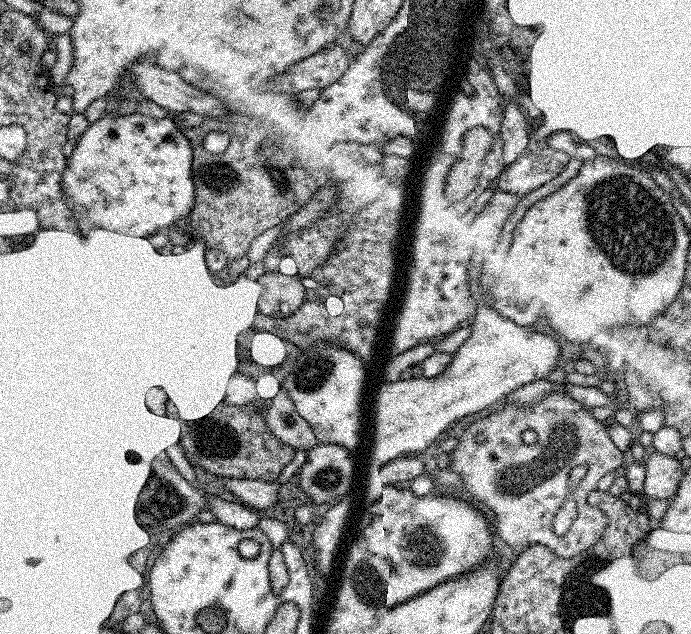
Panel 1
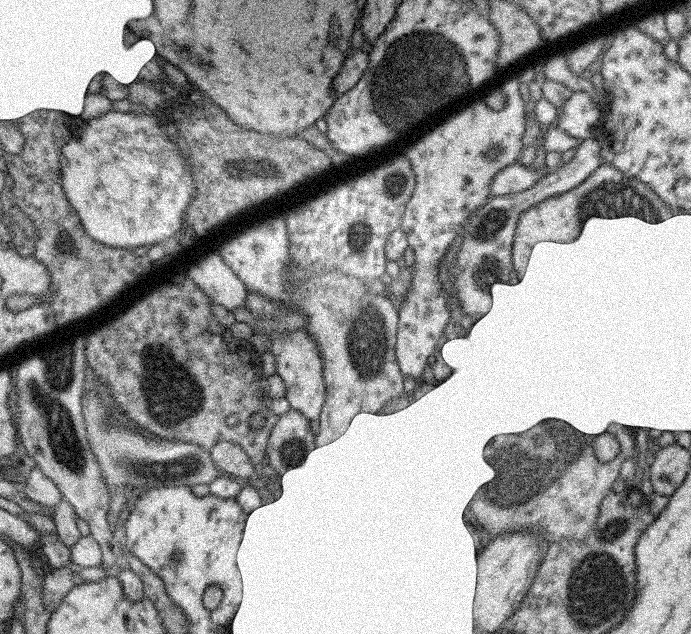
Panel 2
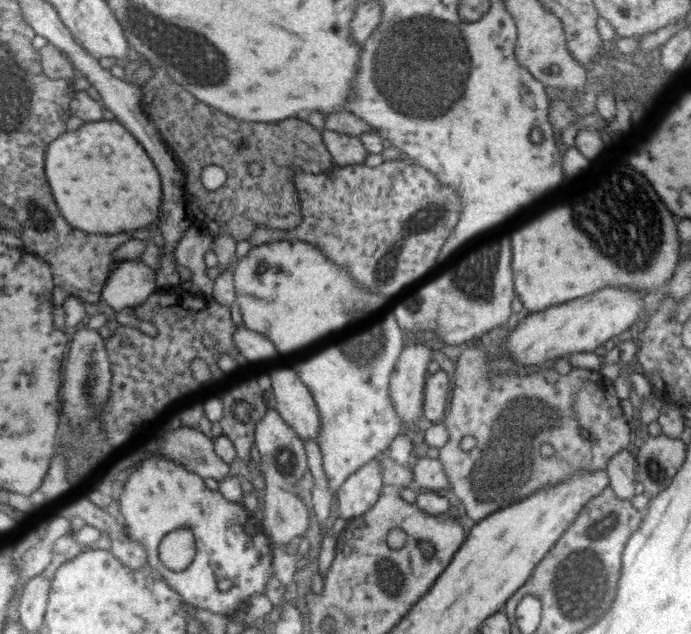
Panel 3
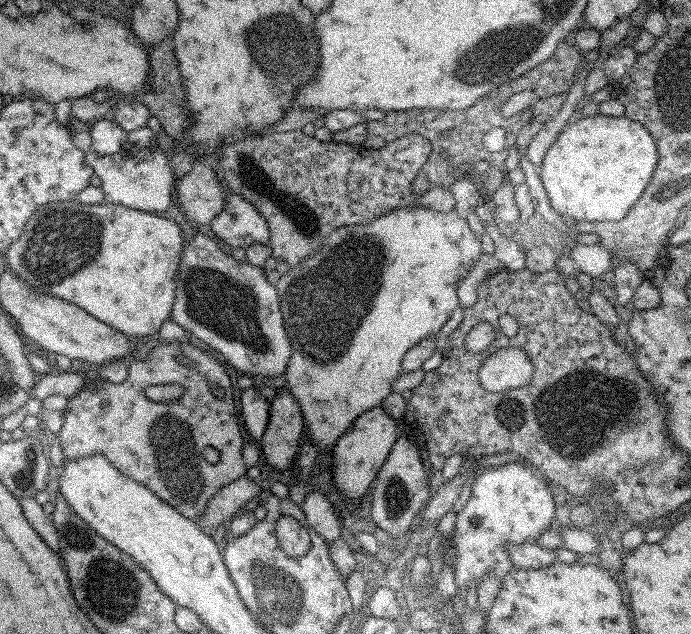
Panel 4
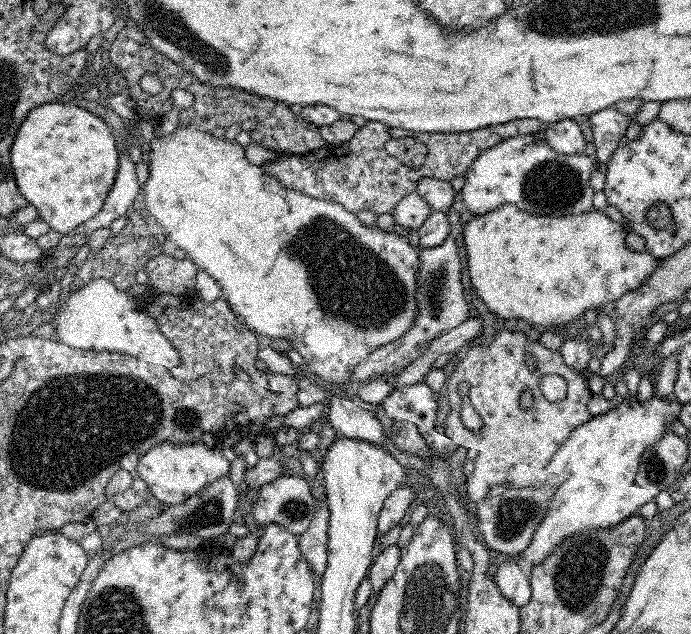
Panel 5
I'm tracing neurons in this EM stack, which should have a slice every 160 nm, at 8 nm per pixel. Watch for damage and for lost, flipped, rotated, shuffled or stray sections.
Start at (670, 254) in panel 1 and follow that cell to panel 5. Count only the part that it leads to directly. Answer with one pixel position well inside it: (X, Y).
(546, 271)

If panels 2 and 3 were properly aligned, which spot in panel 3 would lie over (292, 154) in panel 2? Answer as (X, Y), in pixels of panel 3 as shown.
(277, 130)

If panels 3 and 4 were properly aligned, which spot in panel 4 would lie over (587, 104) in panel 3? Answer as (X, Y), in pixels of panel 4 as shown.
(121, 77)

